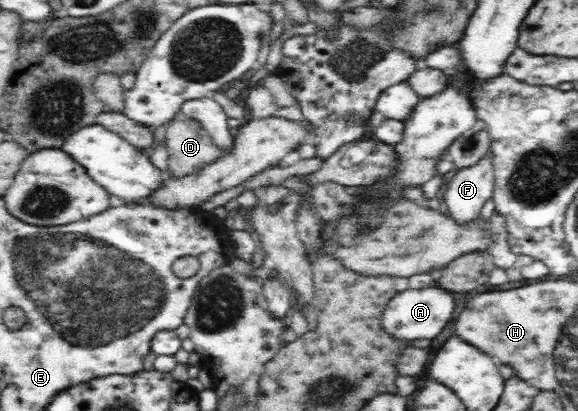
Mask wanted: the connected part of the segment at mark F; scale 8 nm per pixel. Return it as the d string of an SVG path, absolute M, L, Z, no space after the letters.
M489 152L476 166L455 170L448 176L443 200L450 221L465 226L481 219L480 212L495 190L492 164Z

